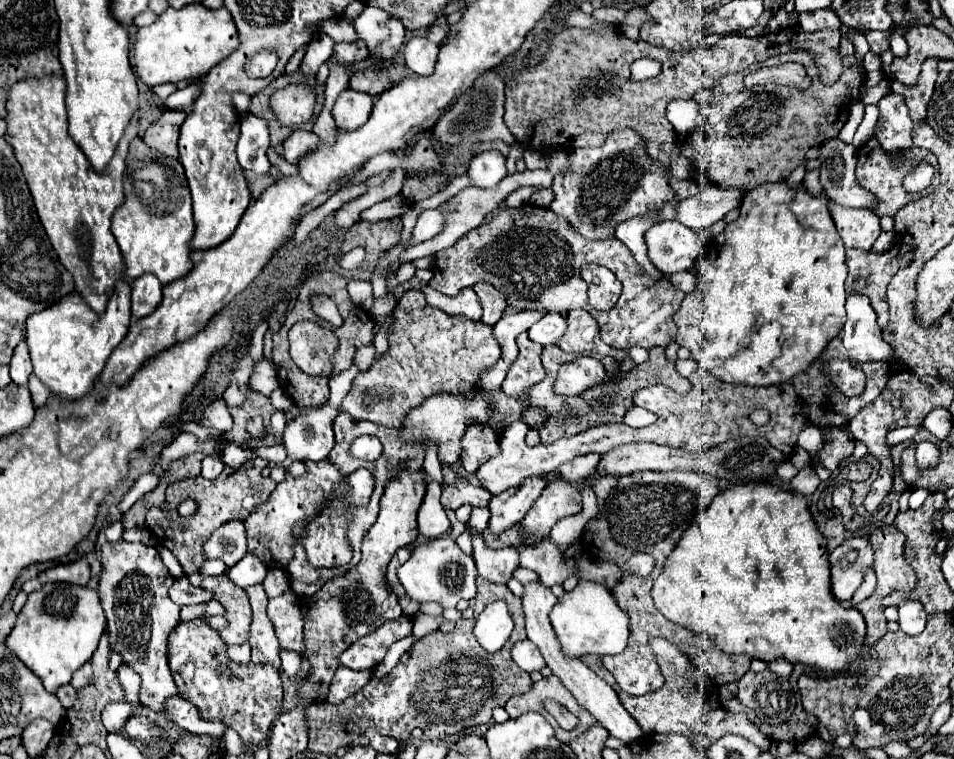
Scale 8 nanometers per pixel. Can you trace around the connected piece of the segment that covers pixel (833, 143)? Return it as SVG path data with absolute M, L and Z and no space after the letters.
M834 138L828 140L822 148L822 166L820 166L820 184L824 194L842 206L848 208L866 208L874 210L876 196L862 190L856 182L854 166L856 166L856 148L852 144L844 144Z

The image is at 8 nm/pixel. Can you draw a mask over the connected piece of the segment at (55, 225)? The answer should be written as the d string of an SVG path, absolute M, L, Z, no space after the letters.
M62 76L26 78L10 88L6 102L6 142L14 148L16 160L22 166L24 178L34 198L40 222L62 262L62 266L74 276L76 292L96 312L106 310L106 302L114 290L114 284L124 276L124 260L118 250L116 238L110 232L114 210L124 202L122 174L124 158L132 138L138 136L140 114L136 112L118 142L114 158L104 172L96 172L80 146L70 138L66 124L64 104L66 82Z

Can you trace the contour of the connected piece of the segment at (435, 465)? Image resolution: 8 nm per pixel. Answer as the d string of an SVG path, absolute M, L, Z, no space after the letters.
M430 444L430 446L428 446L428 450L426 450L426 458L424 458L424 470L426 470L426 474L434 476L434 480L436 480L436 482L440 482L442 489L442 466L440 466L440 462L438 462L438 458L436 458L436 450L434 450L434 446L432 446L432 444Z

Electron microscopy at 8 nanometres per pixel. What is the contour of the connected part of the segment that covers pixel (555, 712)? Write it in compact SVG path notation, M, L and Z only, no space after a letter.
M544 704L544 710L548 710L564 730L574 730L578 726L578 718L560 704Z

